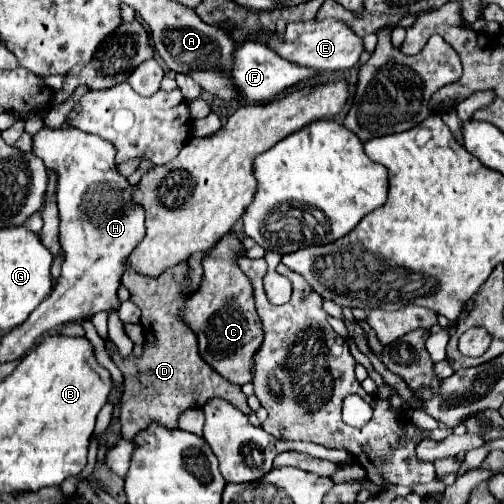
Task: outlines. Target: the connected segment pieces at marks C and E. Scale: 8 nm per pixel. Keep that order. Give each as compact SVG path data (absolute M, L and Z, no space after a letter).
M235 232L225 234L209 252L205 252L201 286L195 296L187 300L181 314L199 338L199 354L203 360L223 378L243 386L253 378L255 352L263 342L263 324L255 312L251 280L247 280L247 274L237 264L239 256L245 256L245 248Z
M327 18L327 20L287 24L285 38L277 40L277 36L271 34L269 48L275 50L279 56L291 60L293 64L307 66L311 70L345 70L357 64L363 52L363 40L357 34L353 34L351 28L345 26L343 22Z

